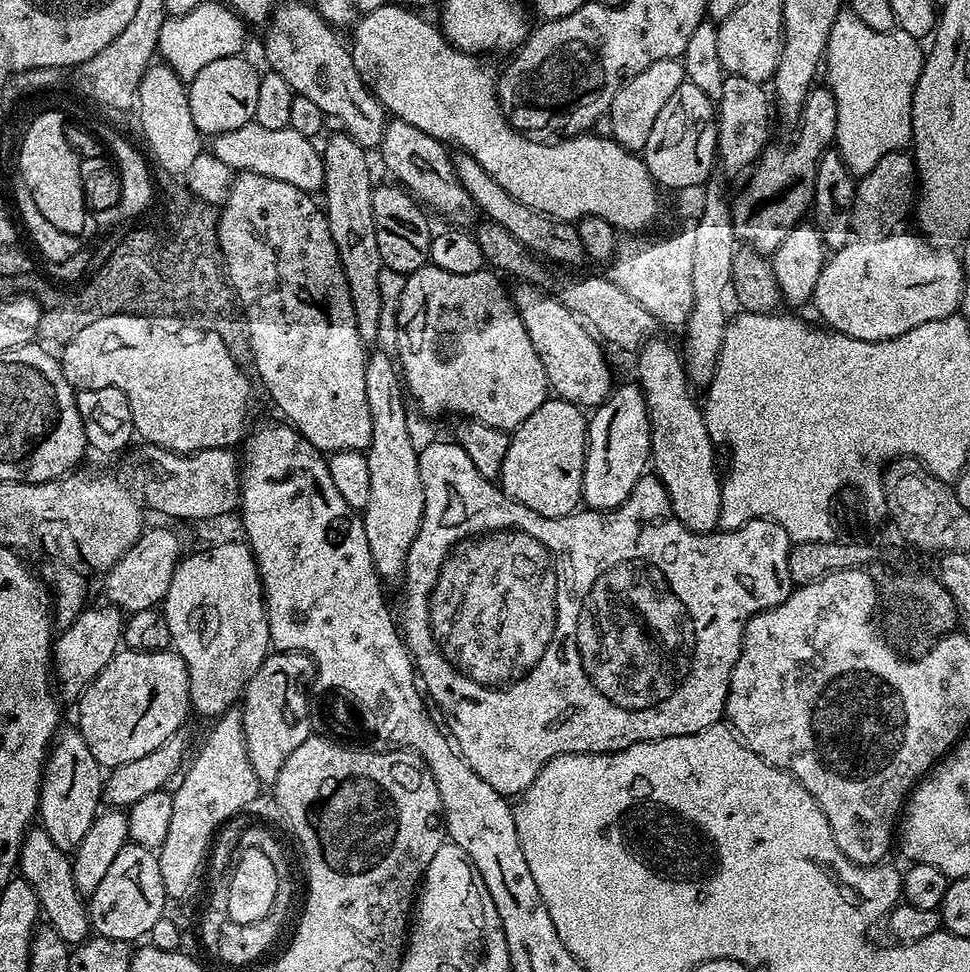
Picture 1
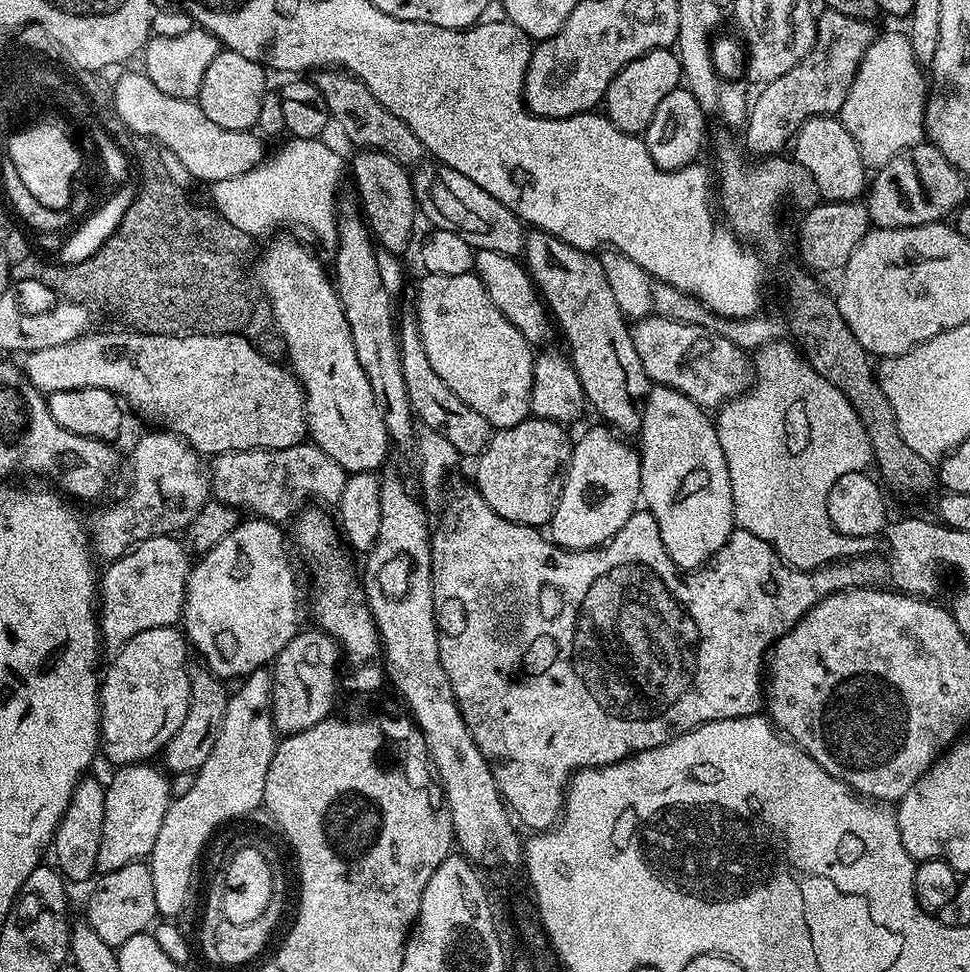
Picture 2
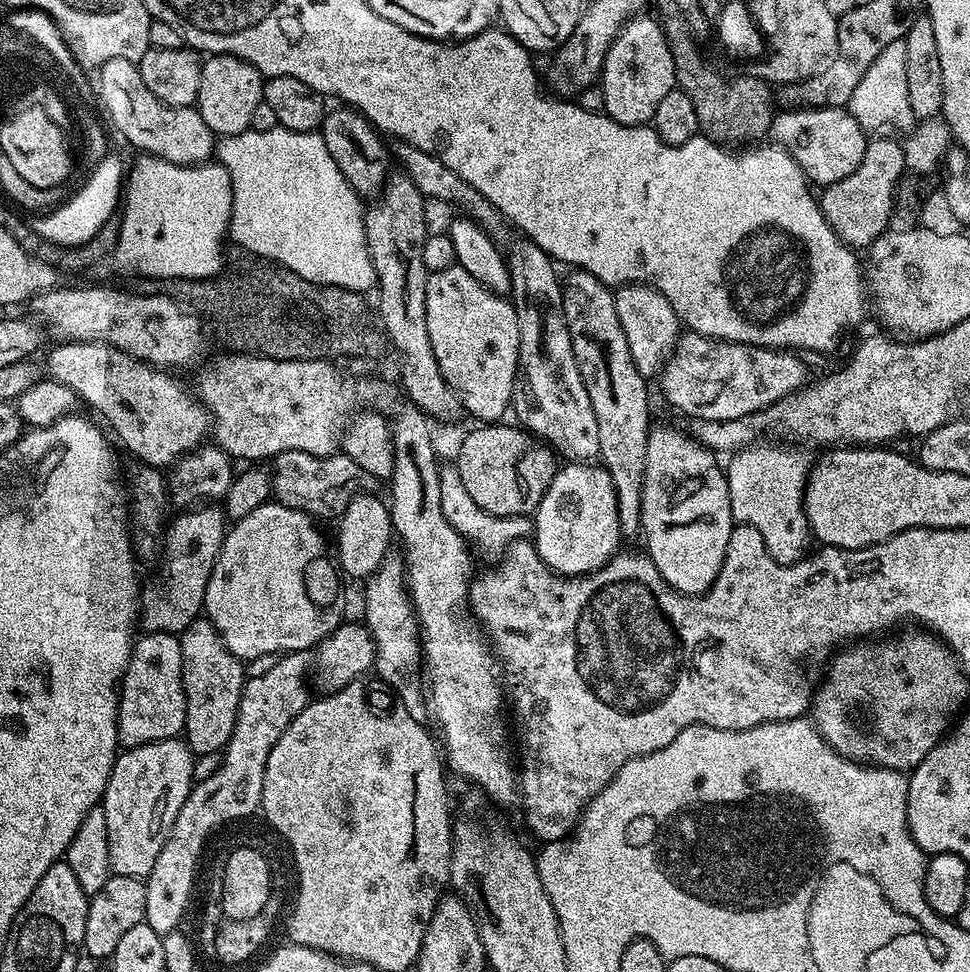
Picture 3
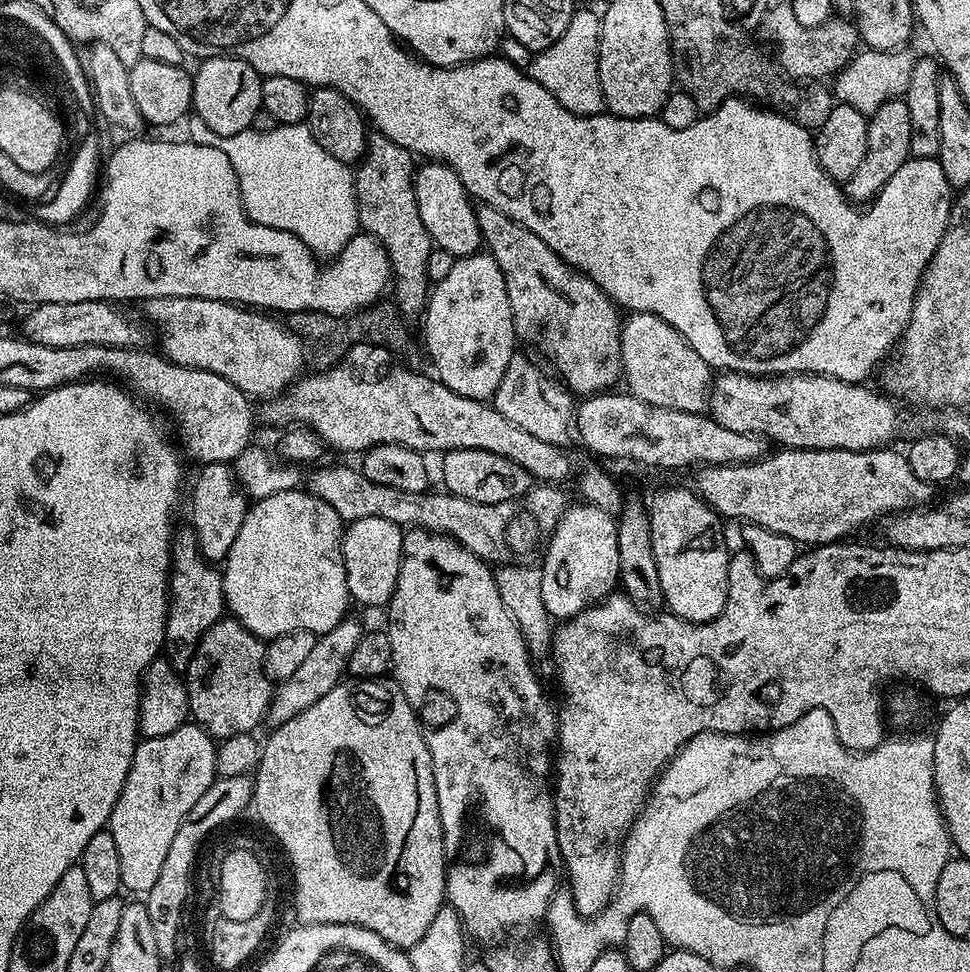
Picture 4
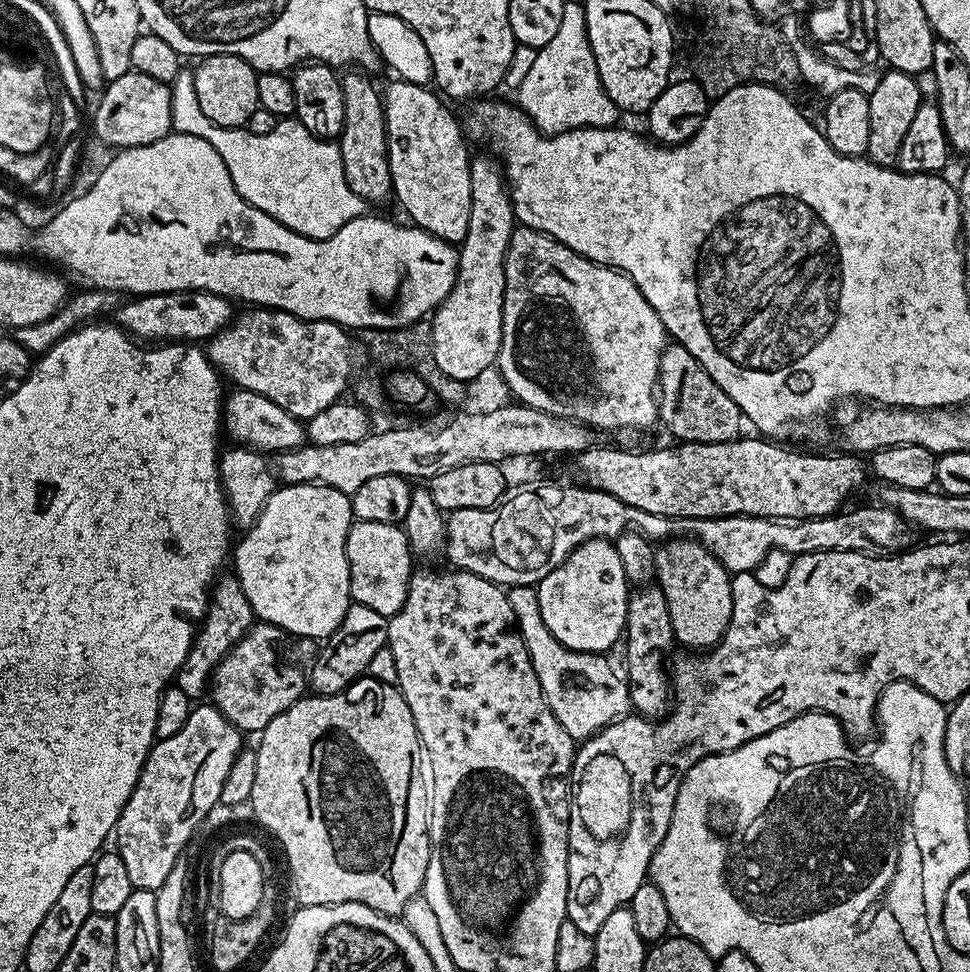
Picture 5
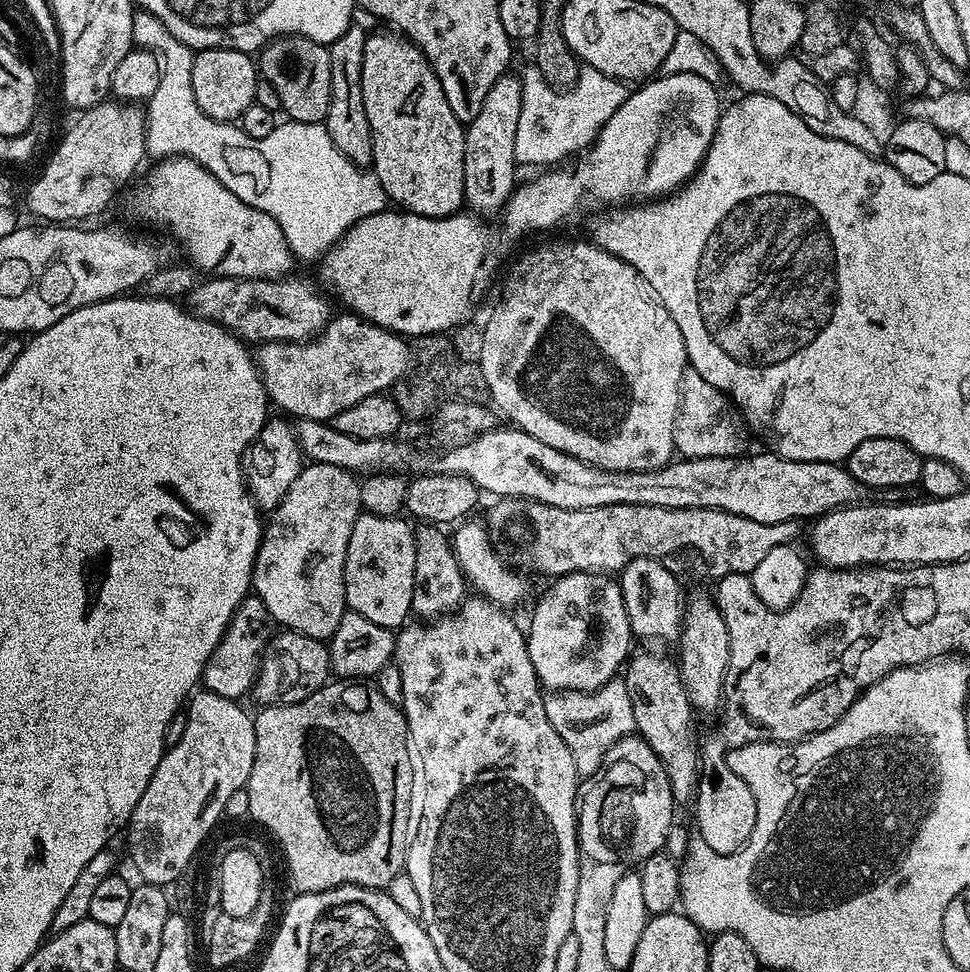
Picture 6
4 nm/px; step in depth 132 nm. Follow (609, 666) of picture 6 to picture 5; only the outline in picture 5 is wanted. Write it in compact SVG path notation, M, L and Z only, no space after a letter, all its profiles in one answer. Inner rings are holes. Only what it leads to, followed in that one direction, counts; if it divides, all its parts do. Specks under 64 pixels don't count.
M587 540L579 544L563 562L546 578L542 578L535 585L538 594L538 606L542 610L542 622L546 622L546 630L575 652L594 652L597 654L611 653L611 648L621 643L624 636L624 623L626 622L626 610L628 609L628 597L630 585L626 578L626 570L622 570L622 558L618 558L618 550L615 543L610 540Z

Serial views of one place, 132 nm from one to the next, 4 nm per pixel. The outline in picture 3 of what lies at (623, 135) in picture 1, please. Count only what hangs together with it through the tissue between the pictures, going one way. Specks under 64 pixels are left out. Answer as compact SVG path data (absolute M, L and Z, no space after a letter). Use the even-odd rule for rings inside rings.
M641 14L620 29L604 59L598 86L604 95L604 112L614 122L644 126L652 121L662 98L676 88L674 58L659 19L651 20L648 14Z

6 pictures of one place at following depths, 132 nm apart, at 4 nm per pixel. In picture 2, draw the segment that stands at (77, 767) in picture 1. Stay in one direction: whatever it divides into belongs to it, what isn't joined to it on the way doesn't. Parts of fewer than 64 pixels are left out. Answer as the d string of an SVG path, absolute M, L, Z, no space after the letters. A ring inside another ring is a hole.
M92 774L85 775L77 784L70 802L60 819L54 837L54 852L56 848L55 867L65 881L80 884L83 880L91 881L97 875L98 846L102 842L102 822L106 818L105 785L99 784Z

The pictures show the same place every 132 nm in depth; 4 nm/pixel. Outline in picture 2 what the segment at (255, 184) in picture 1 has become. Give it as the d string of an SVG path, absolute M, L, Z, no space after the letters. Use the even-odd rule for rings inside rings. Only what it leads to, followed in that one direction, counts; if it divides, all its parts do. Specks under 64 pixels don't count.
M280 234L275 238L269 239L267 248L259 249L258 256L261 256L258 262L258 268L254 270L254 274L260 288L263 289L264 295L272 306L272 318L276 321L277 331L288 350L287 363L290 365L290 371L293 376L299 380L301 386L304 387L304 409L306 410L306 418L308 419L307 435L310 437L311 443L316 444L322 450L326 450L326 454L330 454L330 458L334 458L334 462L338 462L338 466L342 466L345 472L351 474L353 472L376 472L384 464L384 459L388 456L388 448L390 449L390 441L388 431L386 430L386 422L382 422L382 414L378 410L378 402L374 402L374 393L370 390L370 381L366 378L366 374L362 371L361 364L358 363L358 353L354 350L354 338L350 334L350 326L346 322L346 314L342 310L342 302L336 293L336 285L324 273L324 264L303 244L300 240L291 240L291 235Z

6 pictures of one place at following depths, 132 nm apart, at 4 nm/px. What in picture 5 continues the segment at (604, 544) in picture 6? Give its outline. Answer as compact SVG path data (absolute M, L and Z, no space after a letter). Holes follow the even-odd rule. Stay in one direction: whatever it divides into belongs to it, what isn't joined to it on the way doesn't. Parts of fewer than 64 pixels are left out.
M524 484L517 492L509 491L500 503L489 508L459 508L447 513L443 555L448 555L452 563L449 565L453 569L478 574L478 578L486 578L491 584L535 586L579 544L587 540L615 541L617 536L629 529L641 532L653 542L687 534L710 554L714 554L714 558L718 558L718 562L730 574L755 573L756 567L770 550L786 550L794 558L830 550L899 554L913 543L908 533L911 532L910 525L894 510L883 506L849 507L833 516L781 520L741 515L681 520L646 514L641 508L626 506L626 502L614 498L614 494L576 484L568 484L565 488L560 484Z

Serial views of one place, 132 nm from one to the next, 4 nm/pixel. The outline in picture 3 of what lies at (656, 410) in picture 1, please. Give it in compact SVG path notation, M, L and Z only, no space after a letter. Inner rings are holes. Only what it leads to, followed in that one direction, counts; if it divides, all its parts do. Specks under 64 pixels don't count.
M653 427L648 433L646 446L646 478L642 490L642 510L640 526L642 537L648 543L646 555L652 559L654 566L662 574L675 592L683 596L703 596L722 570L724 555L732 537L734 521L728 477L722 464L719 464L717 453L705 448L695 435L679 432L676 428Z

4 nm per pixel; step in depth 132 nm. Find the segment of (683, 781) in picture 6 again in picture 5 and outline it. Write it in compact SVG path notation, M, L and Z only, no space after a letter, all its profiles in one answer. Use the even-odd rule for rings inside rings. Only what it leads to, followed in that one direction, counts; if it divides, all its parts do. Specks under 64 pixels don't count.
M649 582L643 586L637 587L635 591L628 597L628 609L626 610L626 622L624 623L624 636L622 649L624 648L624 660L628 663L628 672L626 671L626 683L628 685L628 693L632 699L632 707L639 715L645 718L660 718L669 711L670 708L670 672L666 667L666 660L664 664L664 655L667 654L671 648L674 648L674 637L672 634L672 623L670 622L670 606L666 606L666 594L662 594L660 585L655 582Z

